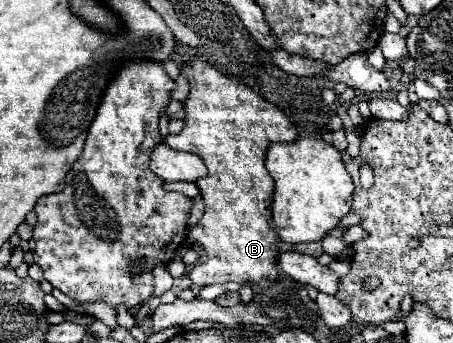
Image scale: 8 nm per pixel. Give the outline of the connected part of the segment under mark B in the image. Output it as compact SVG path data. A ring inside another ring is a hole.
M192 56L186 64L182 64L180 74L190 84L188 98L184 100L184 112L186 112L186 116L182 118L184 126L178 136L166 138L166 144L172 146L174 150L186 150L200 156L208 168L208 176L196 180L200 196L206 204L204 216L196 226L190 226L186 232L188 240L200 244L200 248L206 254L206 262L194 266L188 272L188 278L198 286L226 284L226 282L238 282L238 284L256 282L262 288L268 288L270 282L278 278L278 270L276 270L278 236L268 224L274 182L270 180L270 174L264 166L264 152L272 142L292 142L296 138L296 128L288 120L288 116L280 108L276 108L276 104L262 98L242 78L218 70L218 66L210 64L206 56Z

